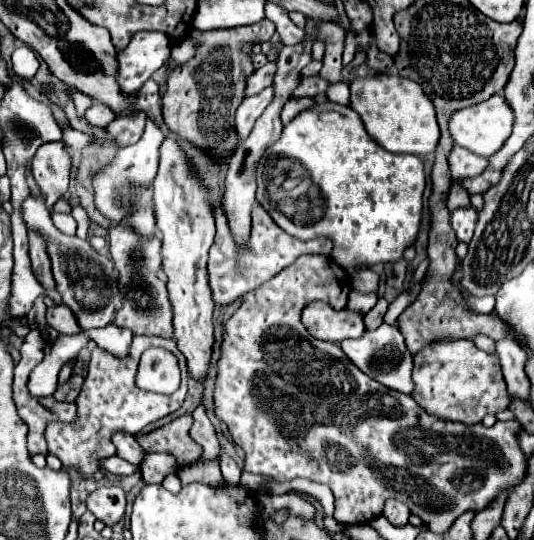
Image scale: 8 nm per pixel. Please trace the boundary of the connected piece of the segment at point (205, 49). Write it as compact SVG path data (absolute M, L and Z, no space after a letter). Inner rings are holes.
M266 18L254 26L238 26L236 30L194 30L190 36L198 42L198 52L192 60L170 74L162 98L162 118L168 130L194 144L208 158L228 162L240 144L238 132L234 130L234 114L244 98L246 80L254 72L254 66L248 60L250 44L268 42L274 32L276 26Z

